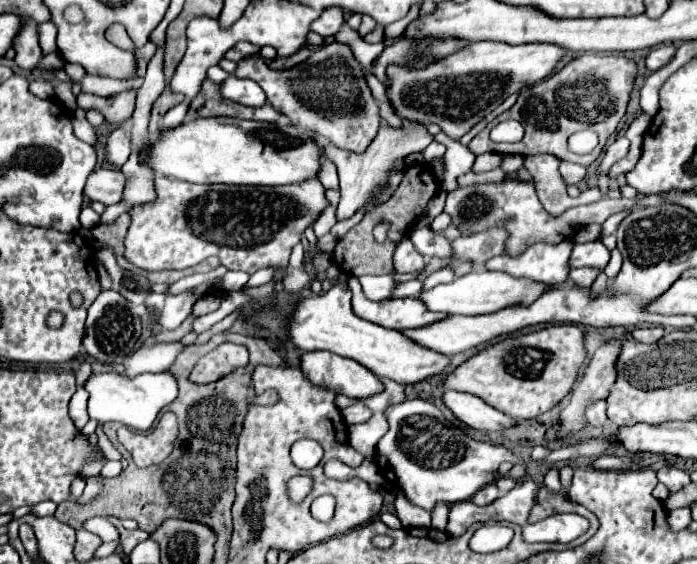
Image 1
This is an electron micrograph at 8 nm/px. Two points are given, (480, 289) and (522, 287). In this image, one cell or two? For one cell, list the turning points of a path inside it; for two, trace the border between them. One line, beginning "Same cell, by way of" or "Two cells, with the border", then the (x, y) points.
Same cell, by way of (501, 285)

